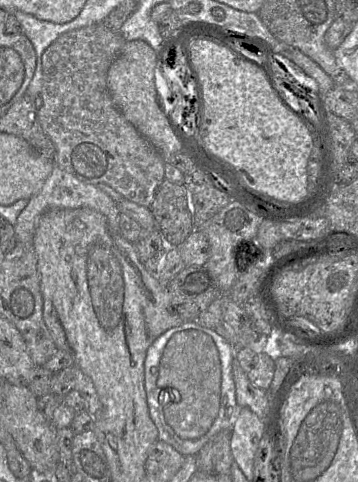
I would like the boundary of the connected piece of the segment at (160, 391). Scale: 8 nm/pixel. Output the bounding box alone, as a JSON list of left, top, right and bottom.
[144,320,240,456]

